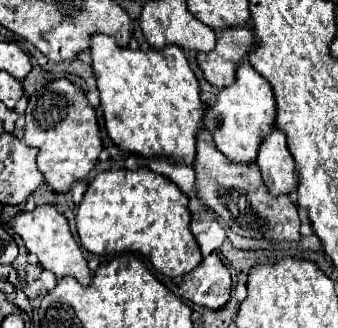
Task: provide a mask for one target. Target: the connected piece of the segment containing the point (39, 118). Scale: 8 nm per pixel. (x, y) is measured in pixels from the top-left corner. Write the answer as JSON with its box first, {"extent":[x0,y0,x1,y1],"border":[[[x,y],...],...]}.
{"extent":[24,79,102,193],"border":[[[68,79],[52,81],[30,95],[26,107],[24,141],[26,145],[40,149],[38,169],[56,193],[68,193],[72,183],[82,181],[96,165],[102,151],[96,113],[88,103],[86,93]]]}

